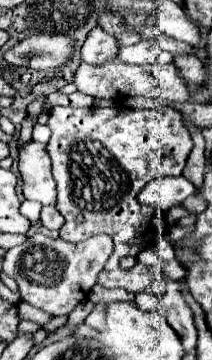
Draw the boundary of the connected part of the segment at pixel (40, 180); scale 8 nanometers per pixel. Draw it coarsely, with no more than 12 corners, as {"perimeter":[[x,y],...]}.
{"perimeter":[[38,142],[20,148],[24,198],[56,204],[50,156]]}

